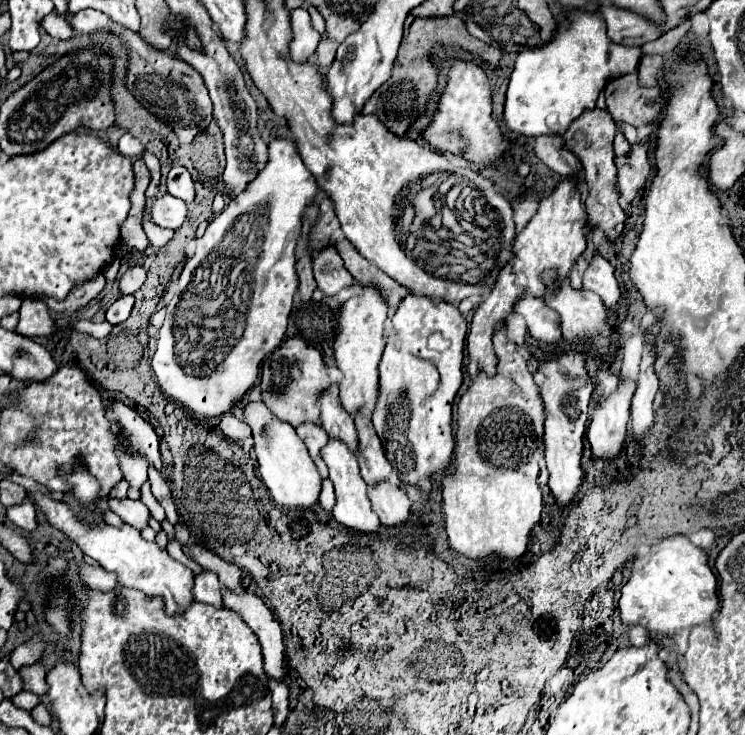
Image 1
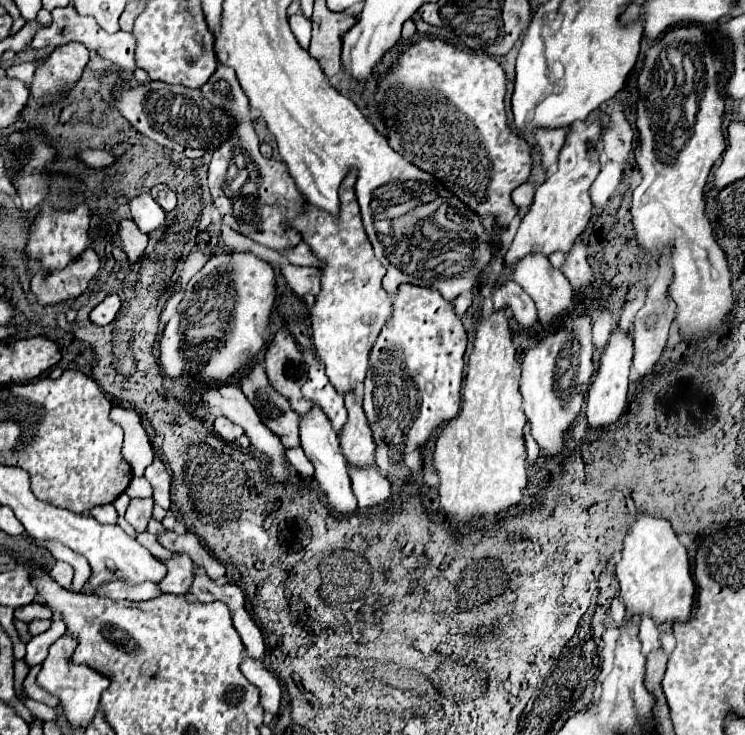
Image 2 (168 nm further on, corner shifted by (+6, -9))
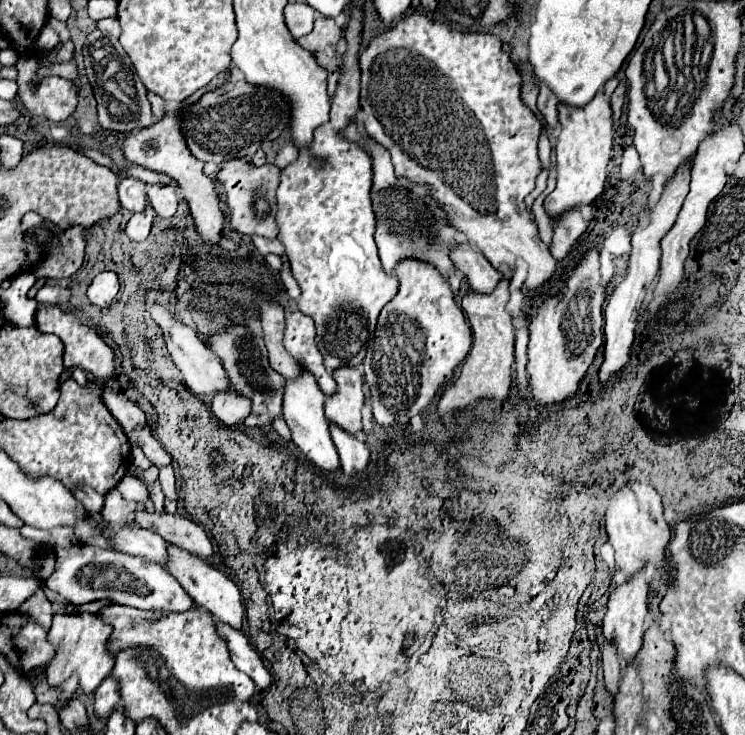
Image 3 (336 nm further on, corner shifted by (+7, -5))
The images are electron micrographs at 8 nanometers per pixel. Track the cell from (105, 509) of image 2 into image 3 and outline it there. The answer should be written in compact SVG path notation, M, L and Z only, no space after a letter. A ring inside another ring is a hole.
M72 489L72 495L90 511L90 513L100 513L104 497L100 497L100 493L96 493L94 489Z

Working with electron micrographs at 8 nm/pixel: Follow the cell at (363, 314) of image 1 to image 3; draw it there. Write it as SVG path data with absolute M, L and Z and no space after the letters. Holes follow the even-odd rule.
M354 7L350 11L350 21L344 31L346 51L342 53L340 79L336 95L332 97L330 121L320 125L314 131L314 139L308 147L300 149L300 155L294 163L290 163L280 173L280 185L276 191L278 213L276 223L280 227L278 239L282 241L286 255L290 259L290 267L294 279L298 281L302 295L298 299L298 309L310 315L316 323L316 343L320 353L324 355L324 363L328 371L334 371L342 365L358 365L368 349L368 341L374 337L376 321L380 309L398 293L398 281L394 275L388 275L380 263L378 249L374 243L376 231L376 213L372 209L372 155L356 141L348 141L340 133L348 127L348 123L356 121L356 113L360 109L358 93L360 93L360 67L358 53L362 45L362 27L364 27L364 11Z

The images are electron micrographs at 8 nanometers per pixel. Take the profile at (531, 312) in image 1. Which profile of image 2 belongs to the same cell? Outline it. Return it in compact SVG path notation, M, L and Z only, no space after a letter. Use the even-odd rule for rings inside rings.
M507 281L499 289L493 287L491 299L493 299L495 311L505 309L507 315L513 317L521 329L531 329L537 325L537 321L539 321L537 309L535 309L531 297L515 281Z

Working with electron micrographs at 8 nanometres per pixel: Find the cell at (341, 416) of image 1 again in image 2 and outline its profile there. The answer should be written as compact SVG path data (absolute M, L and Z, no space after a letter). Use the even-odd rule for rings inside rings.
M315 361L309 367L309 379L301 387L301 393L305 399L313 401L323 409L323 413L329 417L335 433L339 433L347 421L347 411L343 407L343 397L335 391L335 387L329 383L325 375L325 367L321 361Z

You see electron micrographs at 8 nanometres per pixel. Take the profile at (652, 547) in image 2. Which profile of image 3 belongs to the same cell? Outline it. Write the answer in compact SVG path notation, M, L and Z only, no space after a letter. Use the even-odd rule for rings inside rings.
M632 481L622 485L622 489L610 497L608 511L604 515L604 527L608 533L608 541L614 547L616 567L618 571L622 571L624 577L634 575L638 569L646 565L646 561L652 561L654 565L658 565L660 573L666 575L666 569L670 569L666 559L666 545L672 535L662 515L660 495L650 483Z

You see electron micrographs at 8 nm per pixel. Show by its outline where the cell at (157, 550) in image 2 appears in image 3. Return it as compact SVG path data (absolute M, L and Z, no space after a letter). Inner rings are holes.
M126 475L116 488L120 491L123 497L133 497L134 501L144 503L146 509L148 509L150 513L153 513L155 511L154 505L148 497L146 488L140 481L136 480L138 479Z

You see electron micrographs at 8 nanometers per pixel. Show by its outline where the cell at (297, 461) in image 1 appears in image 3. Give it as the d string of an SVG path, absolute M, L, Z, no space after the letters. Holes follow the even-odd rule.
M154 303L152 305L152 319L158 323L158 327L162 329L164 333L164 341L166 341L166 349L172 357L172 361L176 363L176 367L182 371L182 377L184 377L184 383L186 387L196 393L200 399L204 401L210 401L216 393L220 391L226 391L230 389L230 383L226 381L228 375L222 367L222 361L216 357L216 353L212 353L198 337L198 331L190 325L184 325L180 319L176 319L174 313L170 313L164 305L160 303Z

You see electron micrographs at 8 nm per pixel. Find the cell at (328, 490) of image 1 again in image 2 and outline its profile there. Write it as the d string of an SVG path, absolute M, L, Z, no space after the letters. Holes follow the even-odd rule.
M299 447L299 449L289 449L289 451L287 451L287 459L289 459L289 463L301 473L301 477L313 479L313 463L305 457L305 453L303 453L301 447Z

